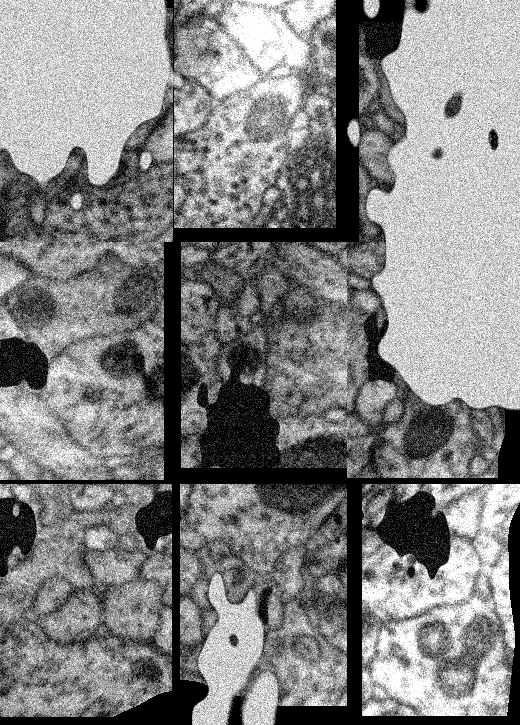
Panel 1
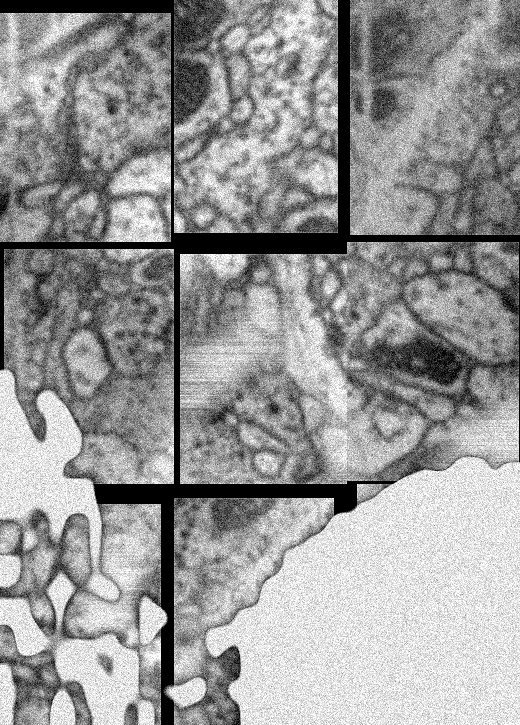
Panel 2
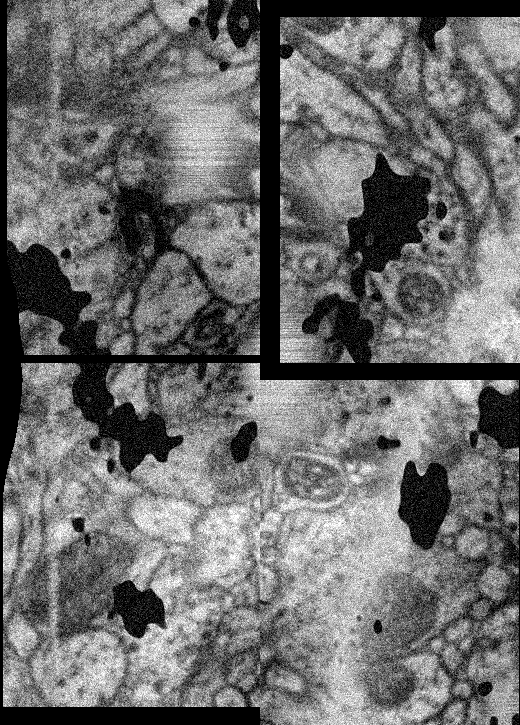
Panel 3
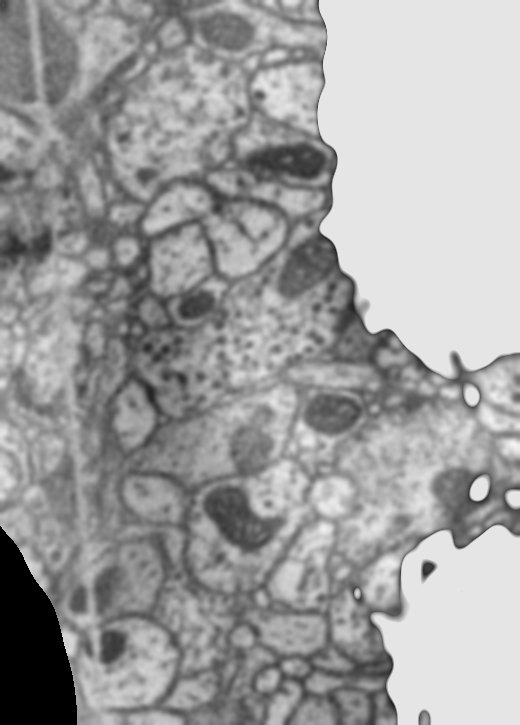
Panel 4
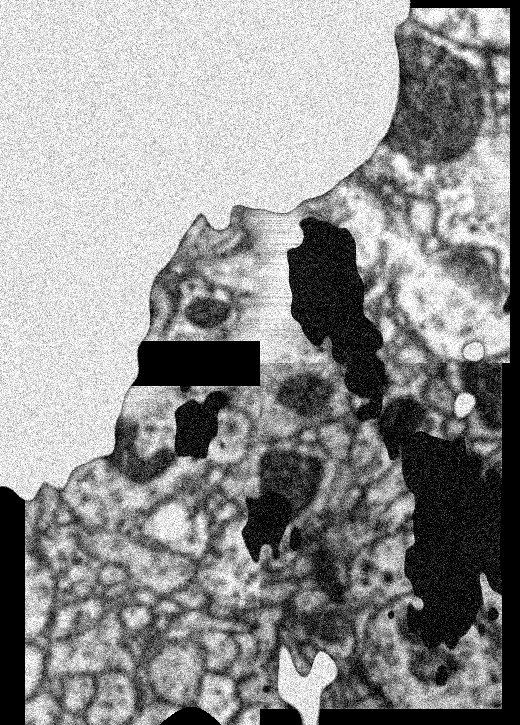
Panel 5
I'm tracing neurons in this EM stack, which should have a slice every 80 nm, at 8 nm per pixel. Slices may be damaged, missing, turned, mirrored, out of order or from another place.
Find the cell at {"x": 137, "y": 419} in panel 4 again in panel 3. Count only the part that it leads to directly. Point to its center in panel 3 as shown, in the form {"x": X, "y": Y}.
{"x": 172, "y": 295}

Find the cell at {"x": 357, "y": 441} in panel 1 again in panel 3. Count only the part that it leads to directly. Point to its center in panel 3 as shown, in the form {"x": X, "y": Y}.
{"x": 368, "y": 707}

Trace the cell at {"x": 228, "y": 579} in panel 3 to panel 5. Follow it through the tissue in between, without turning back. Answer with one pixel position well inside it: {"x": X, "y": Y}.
{"x": 113, "y": 468}

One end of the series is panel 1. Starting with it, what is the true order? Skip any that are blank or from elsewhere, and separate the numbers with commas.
1, 5, 4, 2, 3

